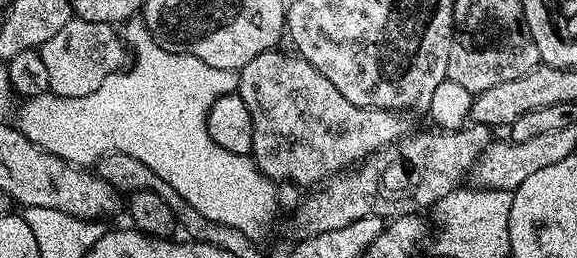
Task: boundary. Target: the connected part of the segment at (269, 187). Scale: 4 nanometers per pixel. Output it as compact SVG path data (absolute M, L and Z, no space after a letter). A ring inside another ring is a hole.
M132 19L122 26L121 36L128 48L133 51L133 60L126 71L111 73L89 95L80 97L58 97L50 91L39 97L29 97L19 109L17 128L34 145L65 159L71 165L94 166L106 153L128 153L133 159L141 159L149 171L153 171L185 203L197 207L205 219L233 227L241 231L250 241L262 242L262 237L271 229L271 220L280 212L276 182L261 172L255 158L245 154L234 154L218 145L207 130L207 116L214 103L222 96L234 94L239 88L239 75L234 69L209 67L201 59L188 53L174 53L163 49L151 38L151 33L142 19Z

